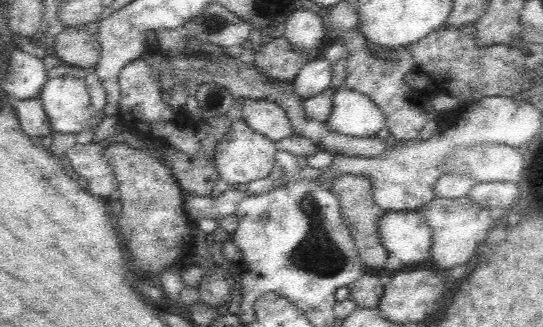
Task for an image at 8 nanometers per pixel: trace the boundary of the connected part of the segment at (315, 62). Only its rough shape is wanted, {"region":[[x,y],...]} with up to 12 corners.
{"region":[[311,59],[292,82],[307,99],[329,88],[331,63]]}

